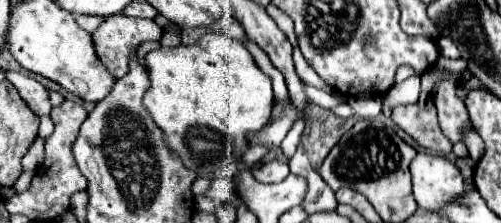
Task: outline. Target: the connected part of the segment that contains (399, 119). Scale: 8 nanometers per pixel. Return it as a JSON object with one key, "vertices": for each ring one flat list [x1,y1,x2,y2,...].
{"vertices":[[421,91,418,103,393,110,391,118,407,135,411,135,421,147,435,151,439,155,451,153,453,143,439,129,437,109,435,109,431,93]]}

